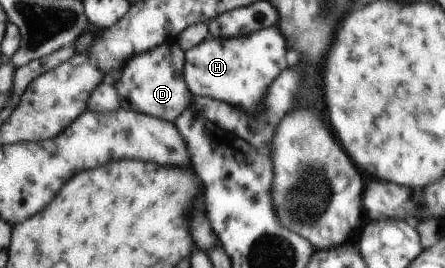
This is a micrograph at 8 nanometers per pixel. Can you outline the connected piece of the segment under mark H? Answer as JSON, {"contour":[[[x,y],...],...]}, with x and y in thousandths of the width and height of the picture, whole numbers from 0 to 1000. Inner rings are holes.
{"contour":[[[600,104],[587,119],[569,119],[530,146],[490,146],[470,134],[443,172],[413,194],[413,280],[420,328],[440,362],[474,362],[488,373],[519,384],[544,403],[557,429],[578,429],[589,414],[589,373],[602,321],[631,269],[645,254],[645,194],[640,194],[640,149],[627,127],[622,104]]]}

